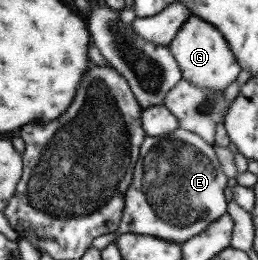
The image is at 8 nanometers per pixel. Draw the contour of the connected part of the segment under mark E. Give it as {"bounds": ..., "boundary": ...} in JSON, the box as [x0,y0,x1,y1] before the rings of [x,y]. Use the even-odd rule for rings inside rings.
{"bounds":[115,128,227,243],"boundary":[[[177,128],[167,135],[146,135],[134,163],[133,177],[123,197],[123,209],[115,233],[136,233],[150,235],[173,243],[183,243],[201,233],[209,222],[226,213],[227,177],[221,171],[216,150],[207,144],[199,135]]]}

